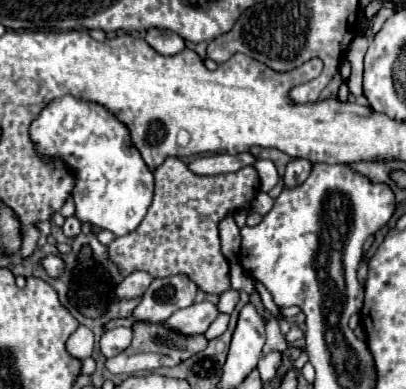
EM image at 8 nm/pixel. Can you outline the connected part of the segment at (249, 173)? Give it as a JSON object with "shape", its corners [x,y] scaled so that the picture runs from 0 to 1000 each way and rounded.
{"shape":[[[411,406],[401,427],[382,437],[382,499],[362,540],[362,555],[333,586],[333,596],[293,607],[268,627],[268,663],[298,689],[303,704],[323,704],[333,694],[357,694],[382,715],[461,704],[505,751],[520,751],[520,756],[554,751],[564,746],[564,679],[539,638],[534,576],[574,540],[584,545],[594,535],[608,535],[633,494],[638,494],[638,452],[623,427],[594,432],[589,442],[574,442],[574,447],[485,452],[441,406]]]}

